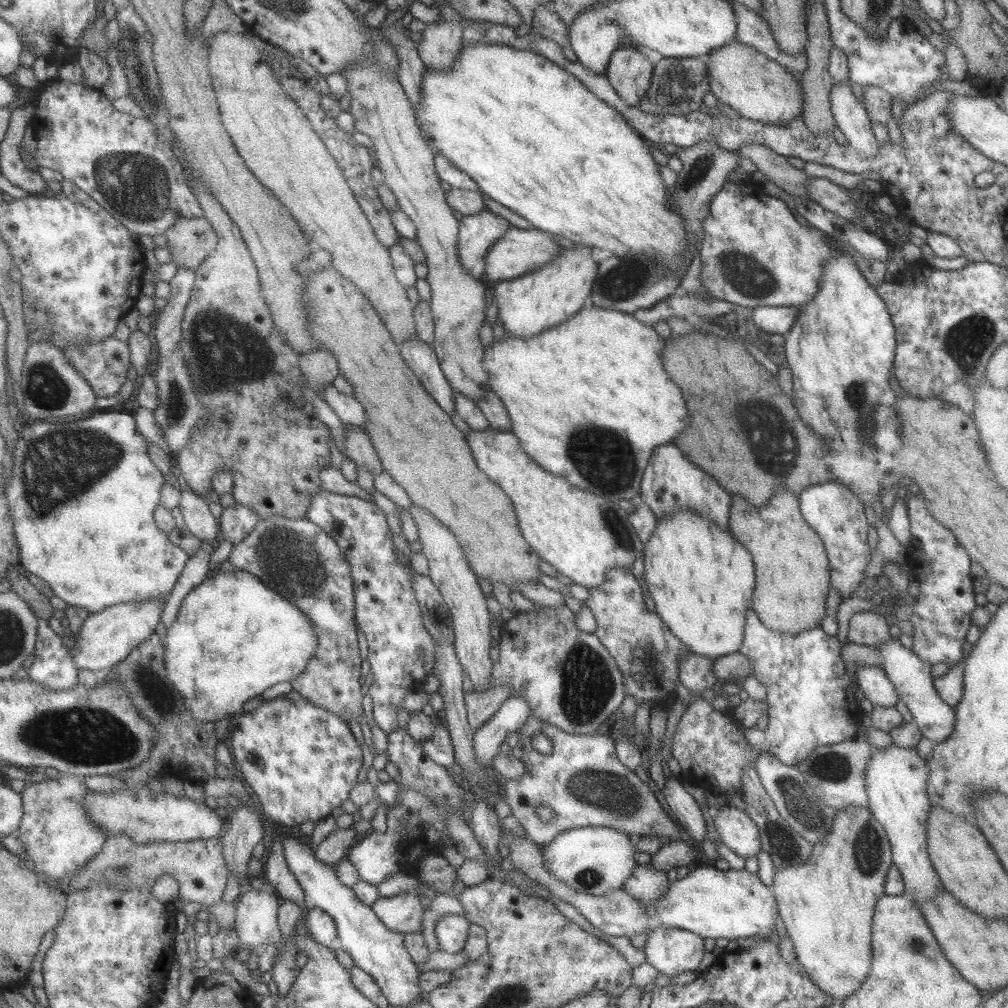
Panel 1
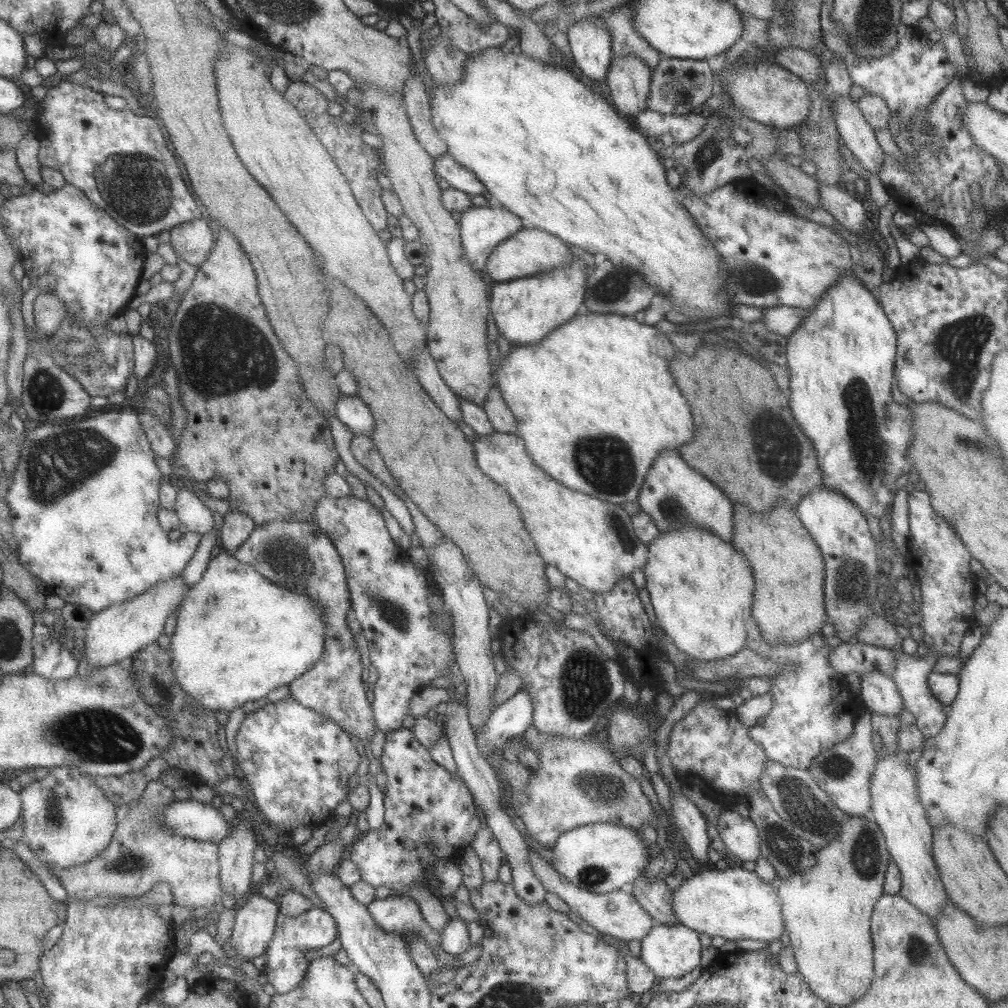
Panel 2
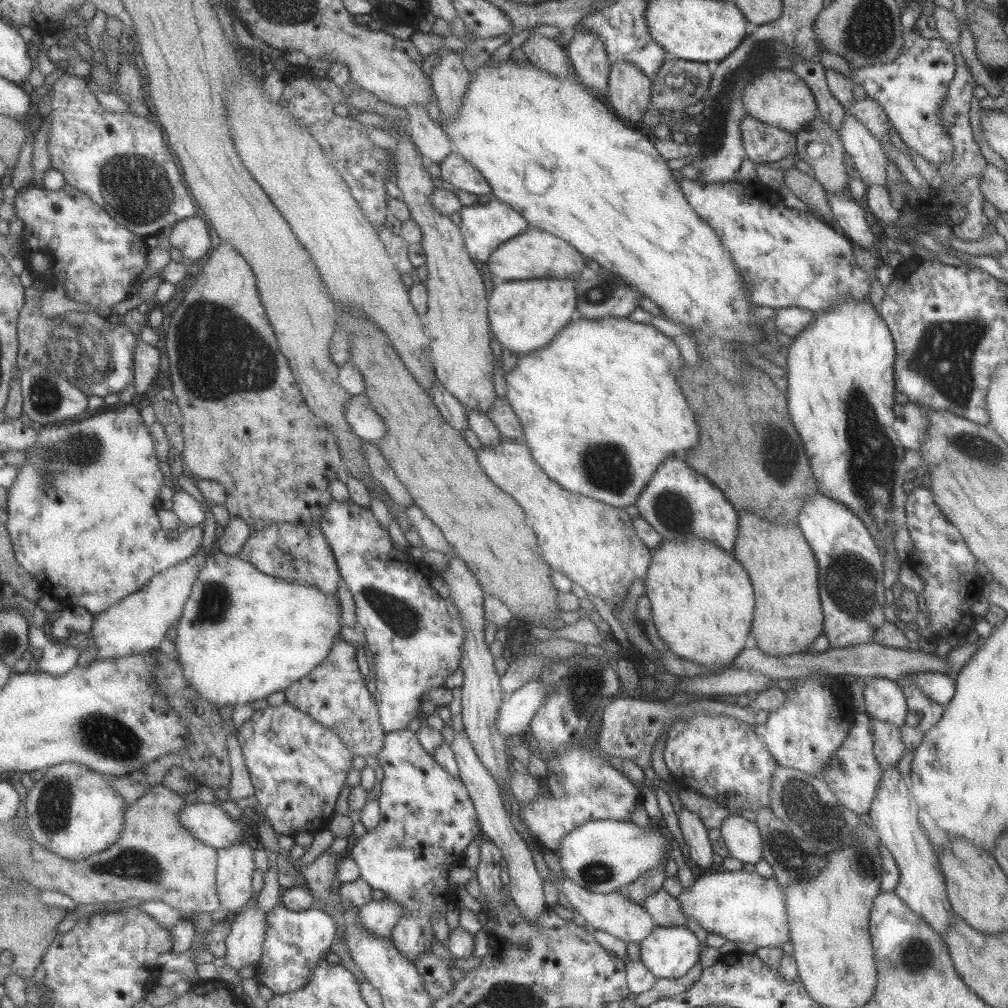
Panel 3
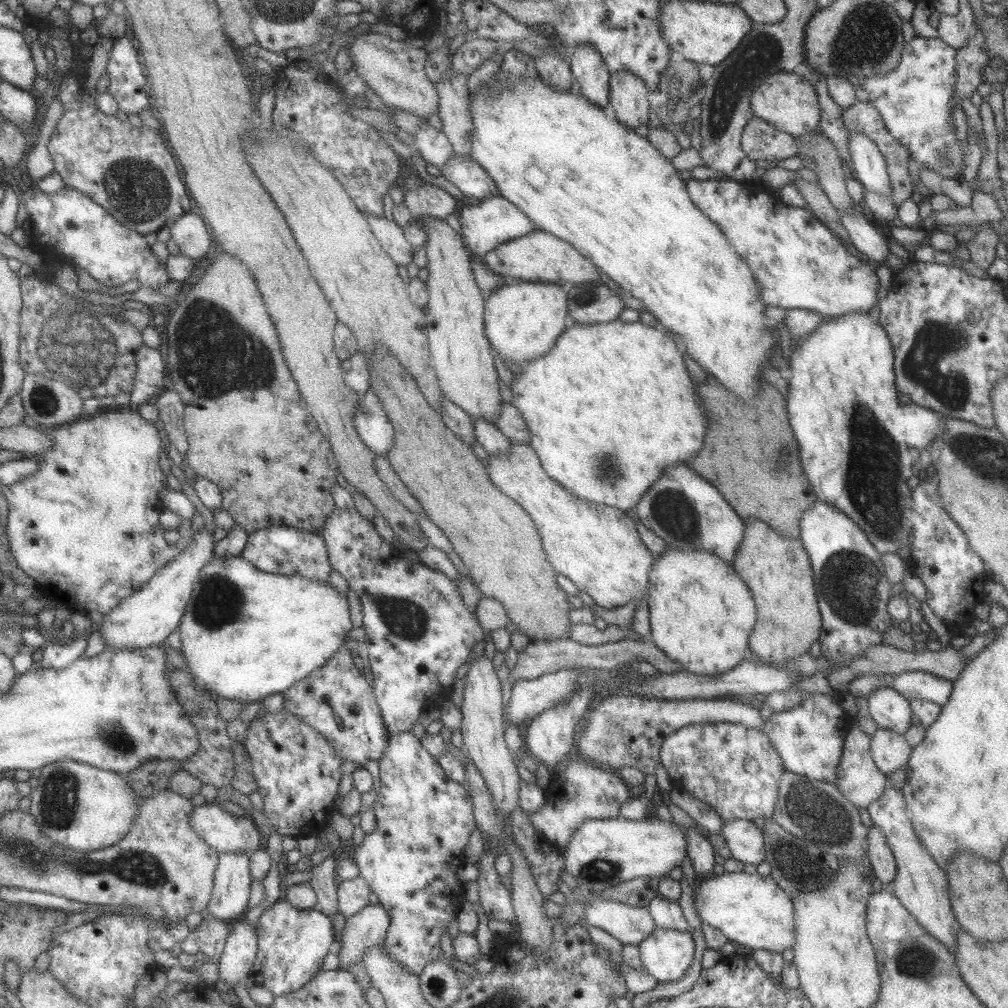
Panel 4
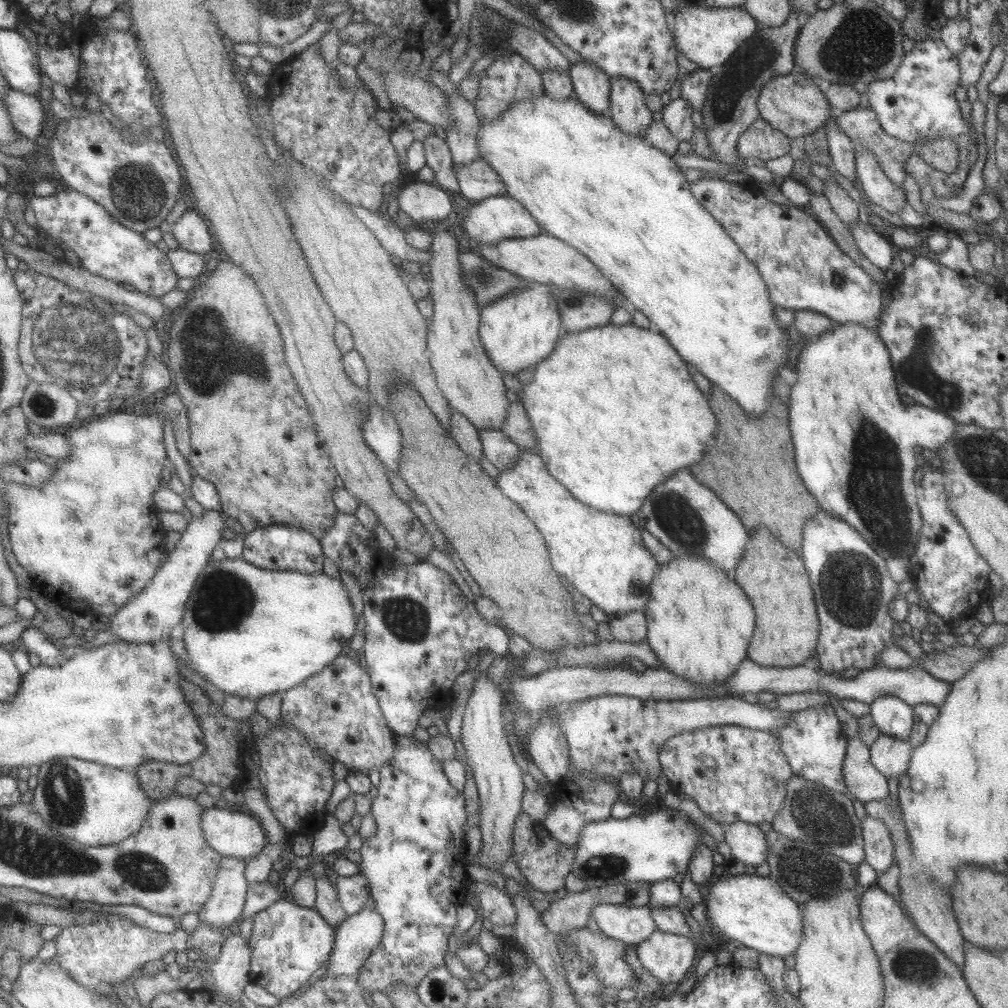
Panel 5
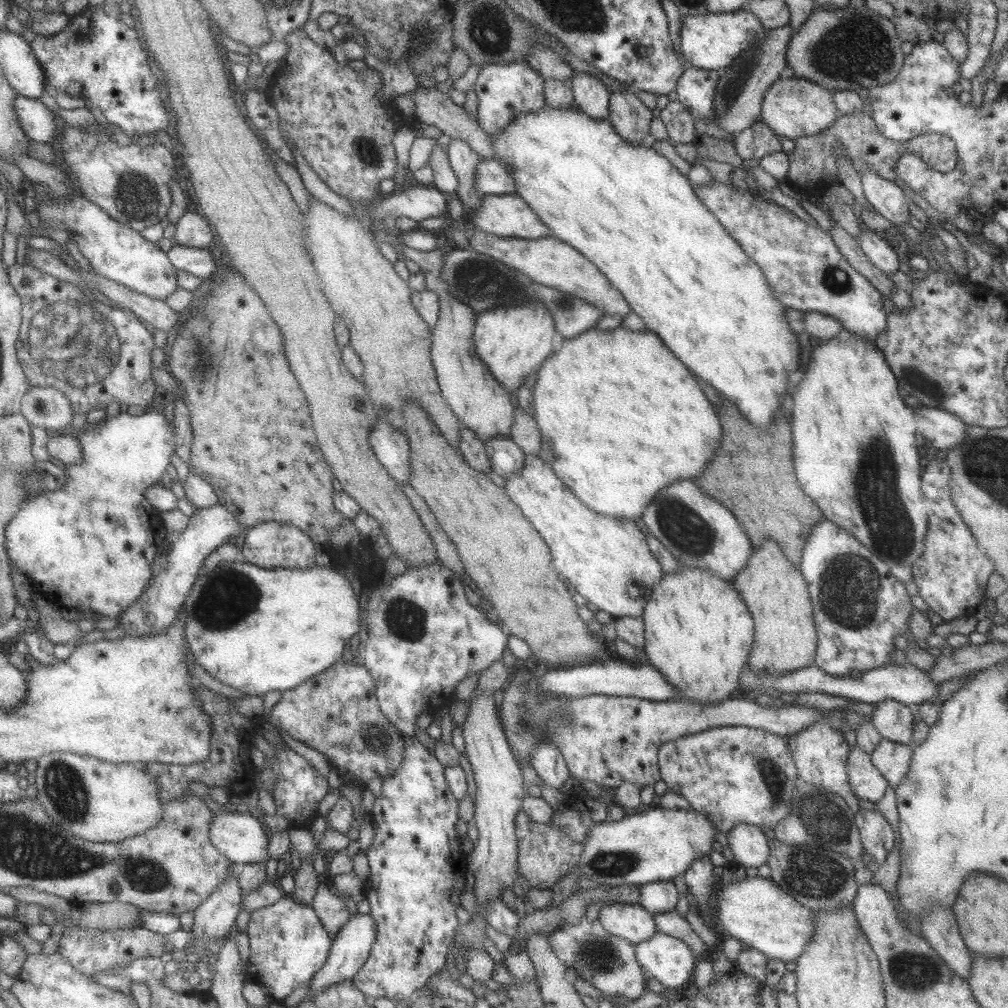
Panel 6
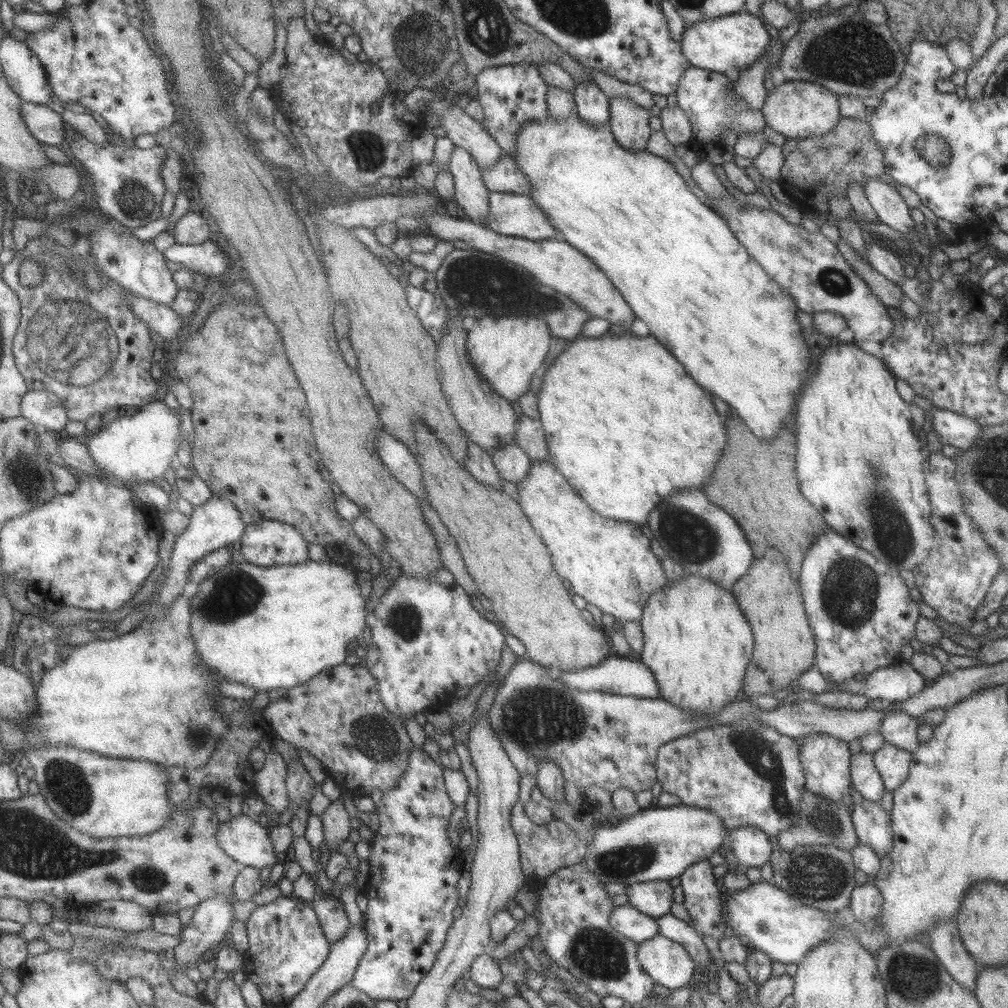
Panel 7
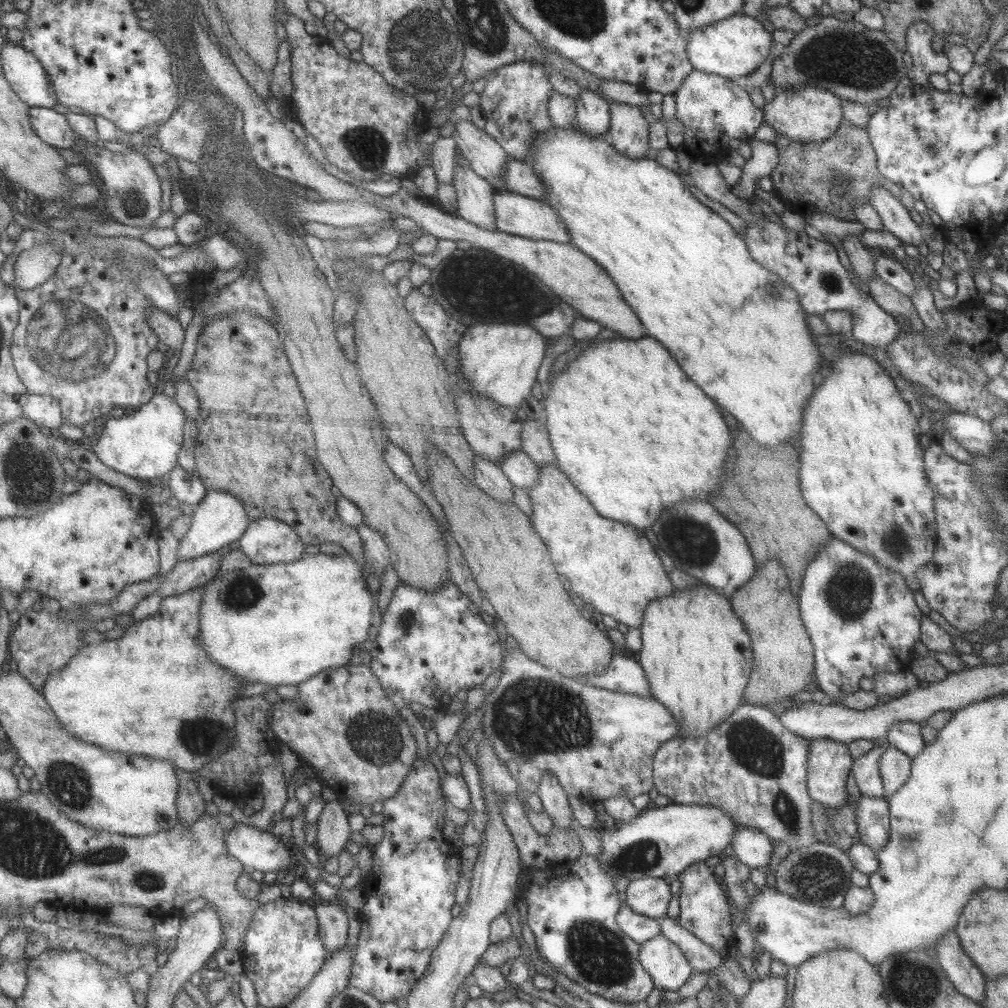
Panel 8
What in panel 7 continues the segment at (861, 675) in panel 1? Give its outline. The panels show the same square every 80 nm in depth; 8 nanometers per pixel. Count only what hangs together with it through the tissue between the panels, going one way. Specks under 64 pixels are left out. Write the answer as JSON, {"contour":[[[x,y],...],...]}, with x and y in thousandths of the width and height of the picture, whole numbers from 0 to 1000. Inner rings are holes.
{"contour":[[[876,699],[877,711],[873,718],[873,728],[875,732],[880,735],[882,738],[889,740],[890,742],[894,742],[899,744],[900,746],[906,747],[909,745],[909,742],[913,738],[911,735],[910,728],[910,716],[908,712],[902,710],[896,704],[879,704],[878,699]]]}

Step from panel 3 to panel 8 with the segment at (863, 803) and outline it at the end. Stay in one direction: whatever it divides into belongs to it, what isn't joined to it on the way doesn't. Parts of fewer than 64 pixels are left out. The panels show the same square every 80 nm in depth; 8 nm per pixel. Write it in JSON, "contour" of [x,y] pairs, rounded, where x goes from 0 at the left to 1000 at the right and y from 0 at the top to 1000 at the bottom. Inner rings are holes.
{"contour":[[[875,740],[865,741],[845,756],[843,765],[846,766],[849,780],[856,790],[876,791],[877,784],[871,756],[877,743]]]}

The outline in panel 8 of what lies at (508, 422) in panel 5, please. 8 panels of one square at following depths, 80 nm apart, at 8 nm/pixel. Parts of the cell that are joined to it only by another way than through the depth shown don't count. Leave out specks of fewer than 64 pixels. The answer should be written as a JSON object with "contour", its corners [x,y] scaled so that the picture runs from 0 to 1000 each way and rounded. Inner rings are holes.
{"contour":[[[538,417],[517,418],[517,444],[533,461],[551,460],[551,451],[546,441],[545,431]]]}

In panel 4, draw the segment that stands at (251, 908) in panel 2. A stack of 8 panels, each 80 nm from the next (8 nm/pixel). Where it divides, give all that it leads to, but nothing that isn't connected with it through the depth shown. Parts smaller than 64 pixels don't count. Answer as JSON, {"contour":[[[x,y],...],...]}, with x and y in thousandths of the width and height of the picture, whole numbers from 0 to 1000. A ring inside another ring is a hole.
{"contour":[[[241,909],[230,920],[230,926],[225,931],[221,948],[214,956],[214,961],[217,962],[217,971],[231,980],[242,976],[250,968],[258,940],[254,918],[249,920]]]}

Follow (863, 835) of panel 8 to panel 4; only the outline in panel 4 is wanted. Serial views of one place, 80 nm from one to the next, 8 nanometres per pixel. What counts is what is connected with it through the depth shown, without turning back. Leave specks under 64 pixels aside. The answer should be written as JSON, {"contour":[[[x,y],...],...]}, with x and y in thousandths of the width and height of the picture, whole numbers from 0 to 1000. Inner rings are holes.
{"contour":[[[866,816],[861,819],[857,841],[860,843],[870,879],[879,881],[888,870],[889,858],[882,837],[874,829],[872,820],[869,820]]]}

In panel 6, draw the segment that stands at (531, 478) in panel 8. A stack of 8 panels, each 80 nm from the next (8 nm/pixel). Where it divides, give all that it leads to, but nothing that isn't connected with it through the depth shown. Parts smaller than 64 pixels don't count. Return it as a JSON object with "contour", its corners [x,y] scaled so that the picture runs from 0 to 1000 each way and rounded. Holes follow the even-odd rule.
{"contour":[[[489,434],[480,439],[486,466],[499,475],[513,470],[520,461],[522,451],[506,434]]]}

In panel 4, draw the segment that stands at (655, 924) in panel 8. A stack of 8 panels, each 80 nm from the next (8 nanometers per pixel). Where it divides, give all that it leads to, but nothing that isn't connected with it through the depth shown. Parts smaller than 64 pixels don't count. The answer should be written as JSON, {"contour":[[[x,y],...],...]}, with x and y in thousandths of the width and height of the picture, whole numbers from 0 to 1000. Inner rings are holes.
{"contour":[[[571,881],[567,885],[570,893],[578,895],[578,909],[581,919],[599,923],[617,938],[633,938],[644,929],[649,918],[640,900],[623,899],[612,894],[592,892],[585,884]]]}

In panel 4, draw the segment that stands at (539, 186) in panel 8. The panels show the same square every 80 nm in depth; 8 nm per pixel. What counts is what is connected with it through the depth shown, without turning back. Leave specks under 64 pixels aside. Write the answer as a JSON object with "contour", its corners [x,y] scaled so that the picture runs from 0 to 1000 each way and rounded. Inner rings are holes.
{"contour":[[[447,155],[438,169],[438,174],[454,187],[457,192],[465,196],[473,196],[477,199],[494,192],[491,180],[475,163],[463,156]]]}

